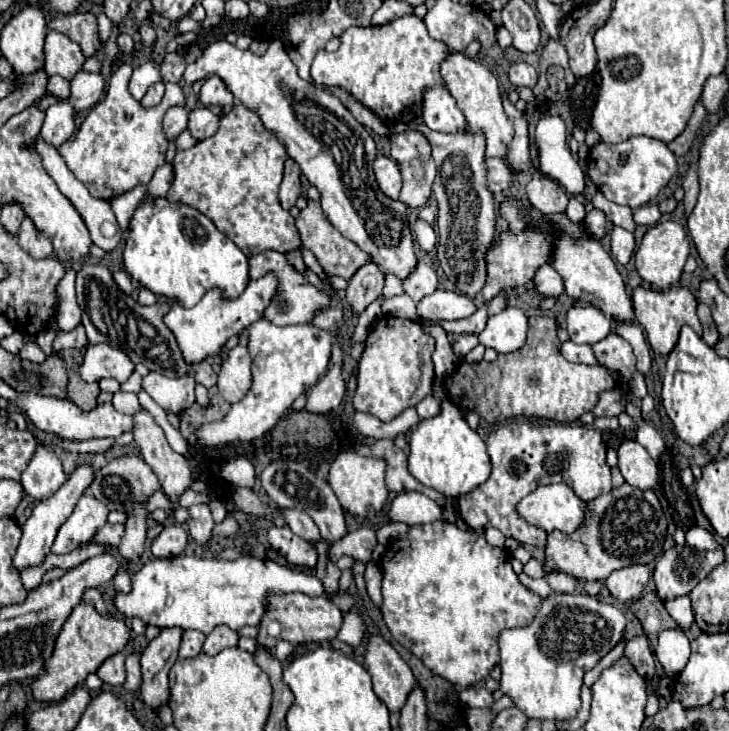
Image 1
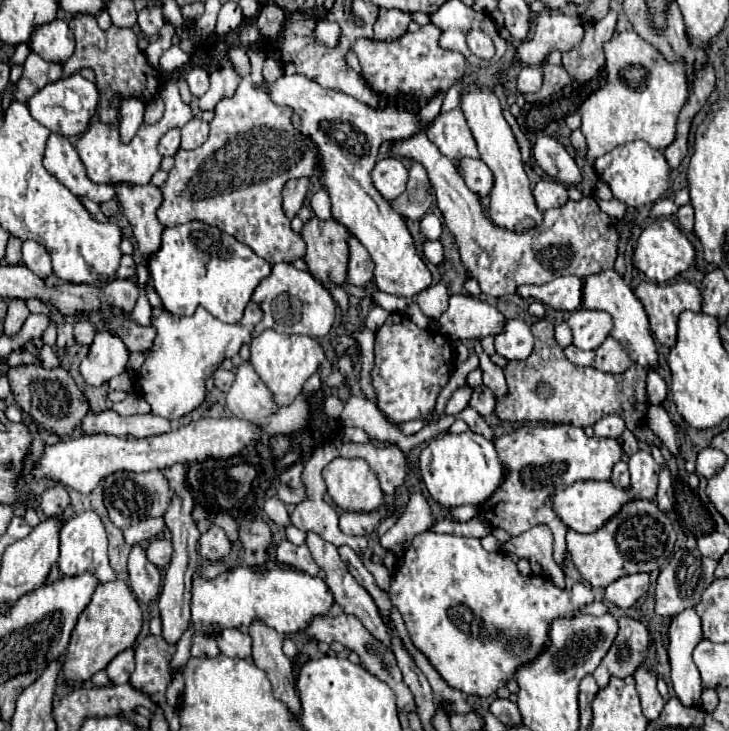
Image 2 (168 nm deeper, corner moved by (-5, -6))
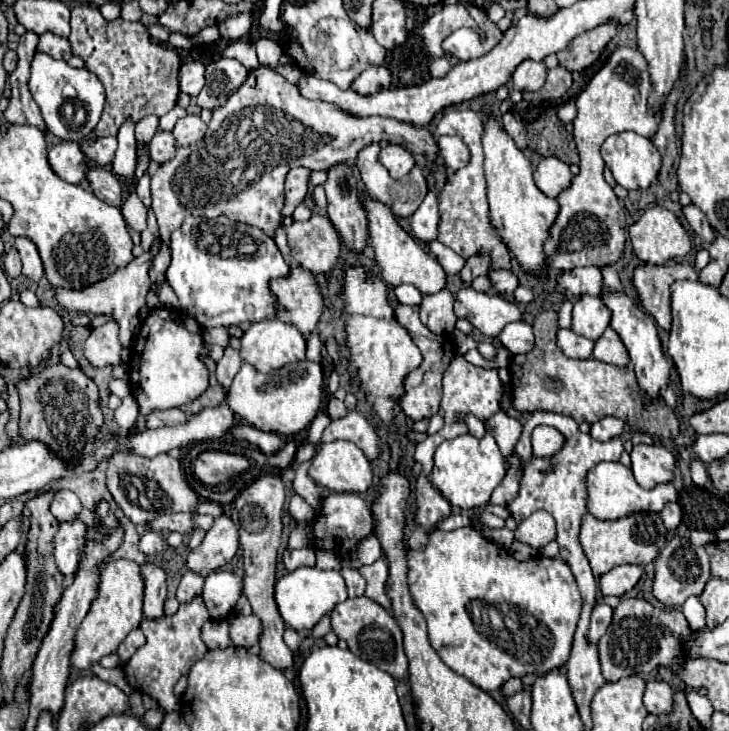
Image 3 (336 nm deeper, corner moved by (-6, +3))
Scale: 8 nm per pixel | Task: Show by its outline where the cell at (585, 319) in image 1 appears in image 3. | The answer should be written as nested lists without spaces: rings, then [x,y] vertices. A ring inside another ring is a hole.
[[[586,295],[574,303],[570,329],[582,337],[596,341],[604,333],[604,329],[610,325],[610,317],[612,313],[600,297]]]

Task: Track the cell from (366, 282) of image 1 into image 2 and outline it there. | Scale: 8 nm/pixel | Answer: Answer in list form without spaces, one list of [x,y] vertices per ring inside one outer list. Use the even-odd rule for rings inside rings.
[[[349,238],[349,272],[347,280],[353,286],[369,288],[373,280],[373,260],[369,258],[369,252],[357,238]]]

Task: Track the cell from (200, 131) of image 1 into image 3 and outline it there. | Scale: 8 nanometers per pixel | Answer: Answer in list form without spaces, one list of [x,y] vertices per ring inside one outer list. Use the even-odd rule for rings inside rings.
[[[186,115],[172,129],[172,135],[176,139],[176,147],[192,145],[192,143],[200,141],[204,137],[204,133],[206,133],[206,123],[198,115]]]

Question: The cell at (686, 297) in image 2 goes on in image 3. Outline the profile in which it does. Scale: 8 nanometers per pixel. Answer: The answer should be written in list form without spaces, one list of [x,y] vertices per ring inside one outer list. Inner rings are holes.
[[[688,263],[672,265],[638,265],[634,269],[634,289],[642,307],[654,317],[656,325],[670,331],[670,285],[676,279],[696,281],[698,273]]]

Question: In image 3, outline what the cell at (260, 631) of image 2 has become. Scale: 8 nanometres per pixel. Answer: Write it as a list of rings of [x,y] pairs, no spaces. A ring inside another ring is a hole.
[[[278,471],[262,473],[256,481],[252,481],[232,503],[232,521],[240,529],[240,545],[242,545],[242,559],[244,559],[244,593],[252,605],[252,611],[262,619],[264,631],[260,637],[260,657],[274,665],[280,671],[292,667],[292,651],[282,641],[284,621],[278,613],[278,605],[274,601],[274,573],[280,549],[280,535],[282,535],[282,509],[284,509],[284,483]]]

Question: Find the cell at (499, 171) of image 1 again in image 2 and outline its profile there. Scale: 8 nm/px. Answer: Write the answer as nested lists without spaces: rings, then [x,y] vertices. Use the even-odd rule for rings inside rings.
[[[461,158],[459,170],[469,190],[473,190],[481,198],[489,196],[489,190],[493,190],[493,172],[489,170],[489,166],[485,166],[485,162],[475,158]]]

